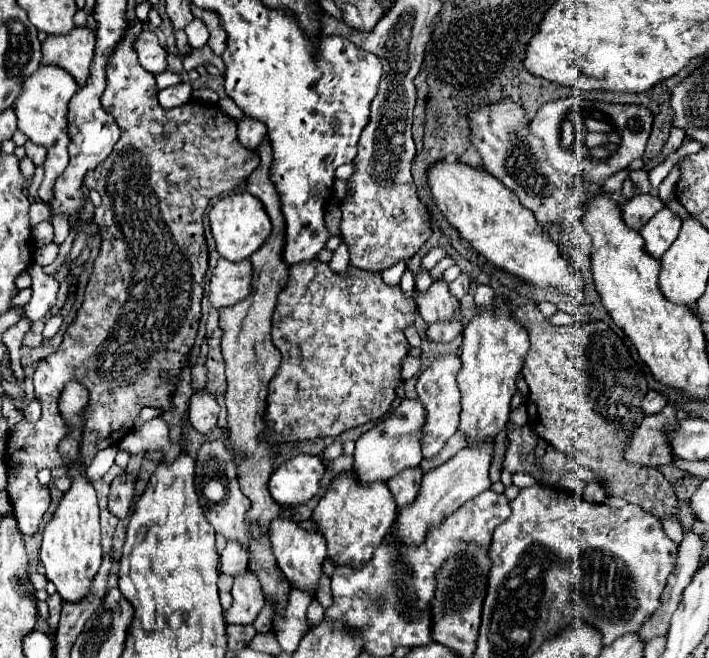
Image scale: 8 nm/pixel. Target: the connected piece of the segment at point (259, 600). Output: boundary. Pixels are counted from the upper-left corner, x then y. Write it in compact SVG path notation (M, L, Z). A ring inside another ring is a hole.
M250 570L234 578L232 596L234 596L234 604L226 614L228 624L242 624L242 626L252 624L266 602L260 590L260 582L256 582L256 576Z

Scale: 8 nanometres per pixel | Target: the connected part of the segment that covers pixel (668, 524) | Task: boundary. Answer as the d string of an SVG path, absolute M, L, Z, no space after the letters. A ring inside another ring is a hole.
M662 520L662 526L664 526L664 530L666 530L666 534L668 534L668 538L672 538L676 544L680 544L682 542L682 538L684 538L684 532L682 532L682 526L680 526L680 522L678 520Z

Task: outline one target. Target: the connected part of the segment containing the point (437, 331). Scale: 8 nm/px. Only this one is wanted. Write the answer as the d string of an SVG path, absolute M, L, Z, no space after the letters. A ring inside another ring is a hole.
M460 320L436 322L436 324L430 324L428 326L426 338L430 342L452 342L460 332L462 332L462 322Z

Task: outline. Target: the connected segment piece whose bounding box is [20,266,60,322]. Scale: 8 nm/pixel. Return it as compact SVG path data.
M30 266L28 274L32 276L32 300L24 304L22 318L28 318L30 322L46 318L56 304L56 294L58 294L58 282L42 272L40 266Z

